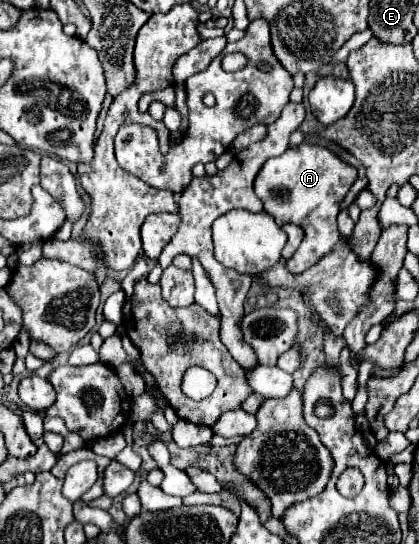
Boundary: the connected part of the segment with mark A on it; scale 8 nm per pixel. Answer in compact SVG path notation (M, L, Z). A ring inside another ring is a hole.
M308 141L300 143L298 147L288 147L280 157L268 159L258 171L254 181L254 193L264 203L264 211L270 213L276 223L294 223L304 229L302 245L286 263L288 271L302 273L308 267L316 265L320 257L332 253L334 245L340 241L340 231L336 223L340 203L344 201L356 179L356 167L344 163L330 149Z

